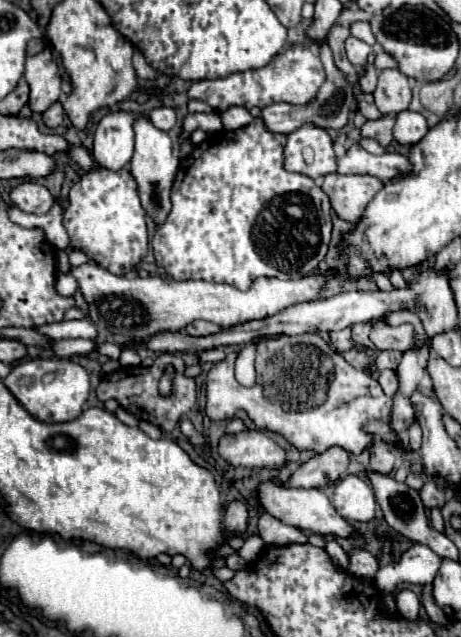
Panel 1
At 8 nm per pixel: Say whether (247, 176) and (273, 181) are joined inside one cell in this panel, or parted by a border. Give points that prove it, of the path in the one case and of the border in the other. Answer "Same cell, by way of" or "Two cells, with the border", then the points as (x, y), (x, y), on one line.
Same cell, by way of (254, 179), (262, 177)

